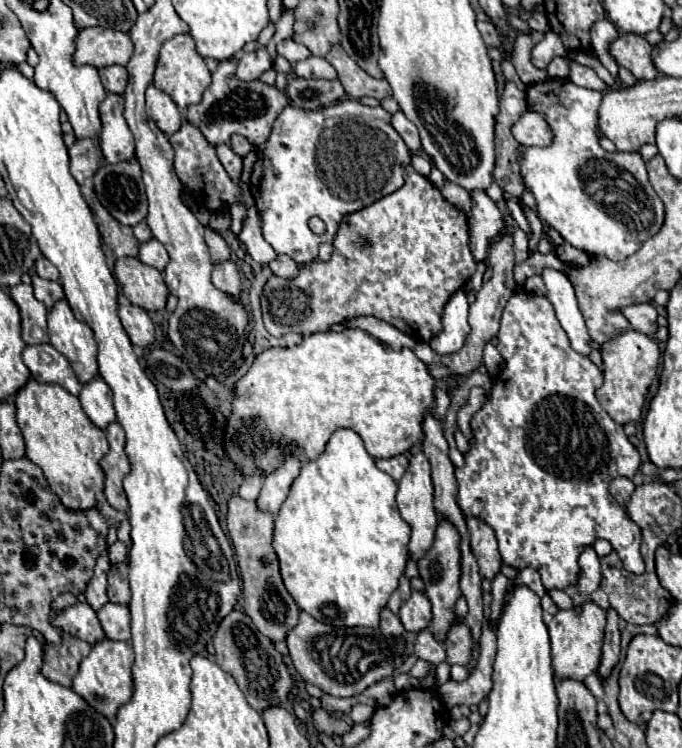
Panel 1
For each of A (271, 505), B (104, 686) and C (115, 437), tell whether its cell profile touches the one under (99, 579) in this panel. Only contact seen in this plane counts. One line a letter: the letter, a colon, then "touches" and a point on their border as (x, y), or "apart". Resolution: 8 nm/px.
A: apart
B: apart
C: apart

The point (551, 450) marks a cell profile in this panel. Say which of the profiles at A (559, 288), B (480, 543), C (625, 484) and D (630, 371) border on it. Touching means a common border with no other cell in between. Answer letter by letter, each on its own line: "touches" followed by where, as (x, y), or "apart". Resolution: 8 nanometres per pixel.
A: touches (564, 329)
B: touches (494, 535)
C: touches (613, 495)
D: touches (600, 403)

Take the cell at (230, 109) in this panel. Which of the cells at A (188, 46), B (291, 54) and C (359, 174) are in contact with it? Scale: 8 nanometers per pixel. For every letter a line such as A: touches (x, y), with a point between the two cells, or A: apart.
A: touches (202, 93)
B: apart
C: touches (271, 126)

